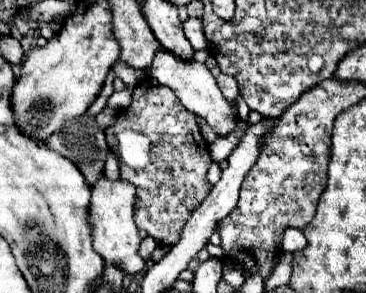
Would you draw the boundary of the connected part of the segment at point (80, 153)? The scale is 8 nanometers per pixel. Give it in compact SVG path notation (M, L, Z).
M62 126L60 130L56 130L56 134L48 138L46 146L72 160L90 186L94 186L104 174L108 144L100 126L92 126L92 130L78 130L78 126Z

